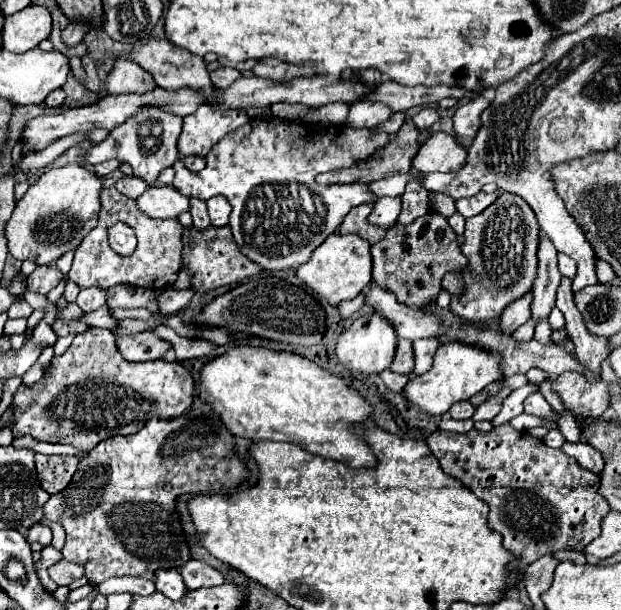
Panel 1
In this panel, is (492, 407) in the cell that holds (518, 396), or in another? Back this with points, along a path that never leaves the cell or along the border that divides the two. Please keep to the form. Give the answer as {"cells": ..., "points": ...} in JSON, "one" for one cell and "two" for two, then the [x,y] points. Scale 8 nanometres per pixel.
{"cells":"two","points":[[491,421],[499,414],[499,411],[501,411],[502,409],[503,401],[512,393],[512,390]]}

